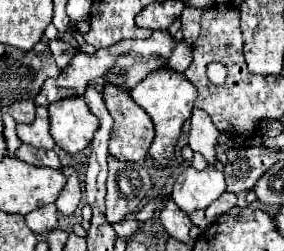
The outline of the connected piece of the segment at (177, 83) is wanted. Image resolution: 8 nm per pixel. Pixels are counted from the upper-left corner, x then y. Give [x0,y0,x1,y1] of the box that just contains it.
[130,66,196,166]

